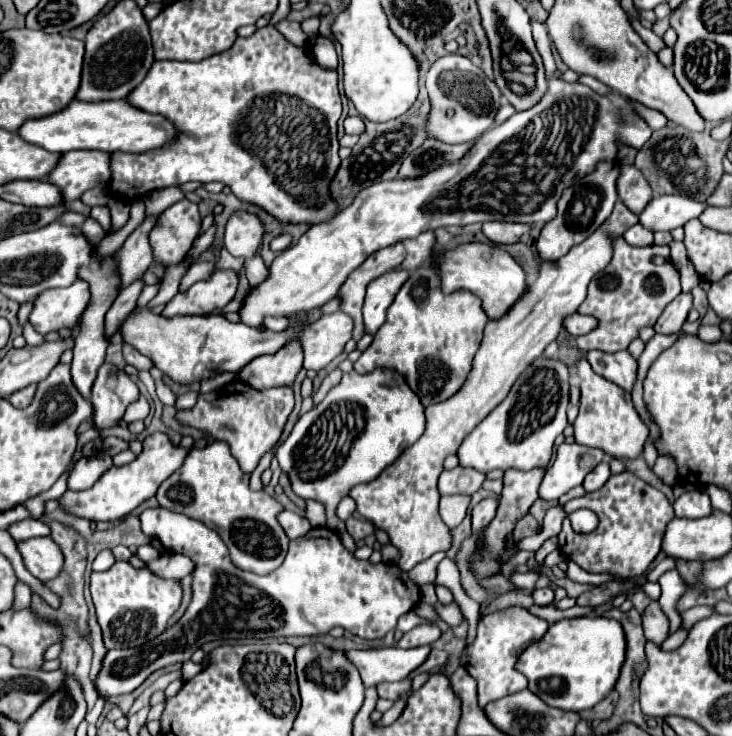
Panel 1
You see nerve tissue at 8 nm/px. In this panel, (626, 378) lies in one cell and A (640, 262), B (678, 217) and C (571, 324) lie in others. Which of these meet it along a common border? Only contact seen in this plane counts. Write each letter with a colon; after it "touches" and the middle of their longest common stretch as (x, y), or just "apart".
A: touches (605, 351)
B: apart
C: apart

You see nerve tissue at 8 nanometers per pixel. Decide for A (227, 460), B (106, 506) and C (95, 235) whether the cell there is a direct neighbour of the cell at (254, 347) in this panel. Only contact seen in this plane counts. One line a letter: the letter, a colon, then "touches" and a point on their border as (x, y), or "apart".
A: apart
B: apart
C: apart

